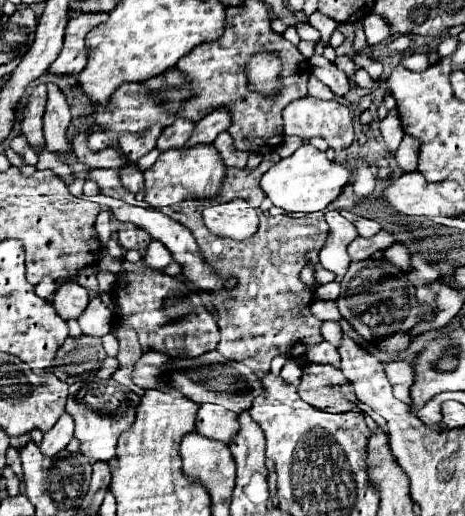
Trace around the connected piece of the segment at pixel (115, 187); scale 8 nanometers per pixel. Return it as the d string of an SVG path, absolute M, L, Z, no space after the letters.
M90 170L90 176L92 180L100 186L102 194L108 194L108 196L116 196L116 198L122 198L124 202L129 204L138 204L138 206L149 207L149 204L142 201L137 201L135 195L132 192L128 192L122 182L120 182L120 176L118 176L118 170Z

